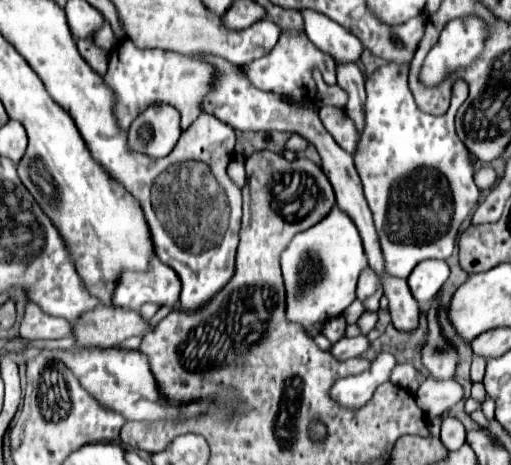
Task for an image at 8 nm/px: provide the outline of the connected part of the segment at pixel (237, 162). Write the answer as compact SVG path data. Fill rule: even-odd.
M235 154L235 158L229 162L229 168L227 168L227 174L231 178L231 182L237 186L237 188L243 188L245 186L245 156L243 154Z

